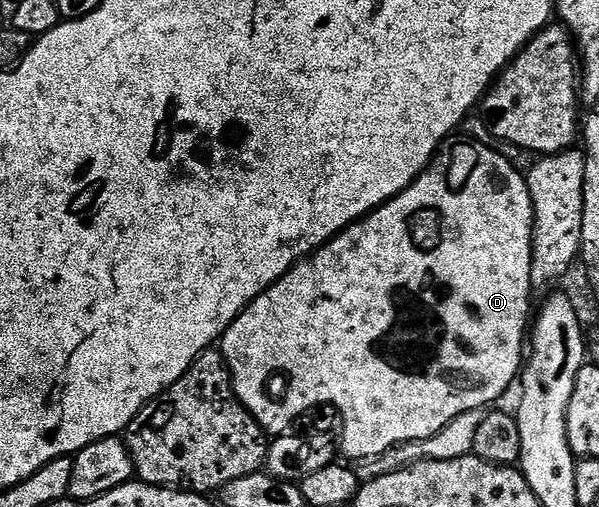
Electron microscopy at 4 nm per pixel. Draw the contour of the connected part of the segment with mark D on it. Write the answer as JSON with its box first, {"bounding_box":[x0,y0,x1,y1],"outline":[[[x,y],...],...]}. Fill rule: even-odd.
{"bounding_box":[219,141,535,463],"outline":[[[457,141],[446,144],[444,147],[437,150],[437,156],[433,158],[421,174],[416,177],[411,183],[411,187],[407,187],[399,195],[392,197],[386,205],[380,205],[378,209],[374,209],[372,213],[368,213],[366,217],[356,221],[349,228],[344,229],[339,236],[331,238],[330,241],[322,249],[317,249],[310,253],[308,257],[298,261],[293,268],[288,269],[270,289],[263,291],[255,300],[247,306],[235,320],[229,324],[229,330],[221,336],[219,342],[219,351],[225,357],[225,362],[229,364],[229,373],[233,376],[233,390],[235,395],[243,403],[243,407],[250,415],[252,415],[261,428],[269,435],[285,435],[290,432],[289,424],[292,421],[300,419],[304,413],[309,413],[312,409],[317,409],[320,405],[334,405],[341,412],[341,441],[339,437],[339,449],[342,454],[346,453],[350,457],[348,460],[353,463],[370,461],[379,455],[383,455],[387,451],[391,451],[396,445],[406,445],[408,441],[426,441],[428,437],[434,437],[439,431],[443,431],[443,427],[447,427],[447,423],[451,423],[451,419],[455,419],[459,415],[469,413],[472,409],[484,410],[485,405],[489,405],[492,401],[497,401],[509,388],[514,388],[515,382],[518,380],[519,374],[523,368],[523,358],[527,353],[527,330],[531,325],[531,309],[529,313],[529,296],[535,293],[533,280],[531,279],[531,267],[533,266],[533,204],[531,203],[531,191],[525,182],[526,174],[521,173],[504,157],[501,153],[496,153],[489,145],[484,145],[481,141]]]}

